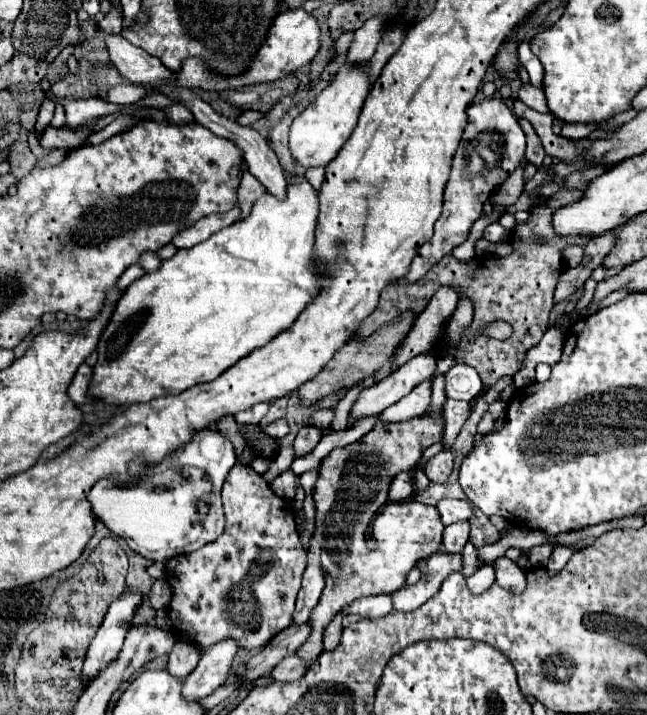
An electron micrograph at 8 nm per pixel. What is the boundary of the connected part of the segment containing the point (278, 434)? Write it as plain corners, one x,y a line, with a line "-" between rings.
278,419
278,421
274,421
274,423
268,425
268,431
266,433
270,437
274,437
274,439
282,439
282,437
288,435
288,431
290,431
290,427
288,427
286,419

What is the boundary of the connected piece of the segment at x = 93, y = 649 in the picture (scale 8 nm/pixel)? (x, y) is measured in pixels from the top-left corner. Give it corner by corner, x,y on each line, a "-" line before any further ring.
126,591
116,601
112,601
86,655
86,663
82,671
82,679
86,679
86,683
96,679
96,675
110,661
118,657
124,643
124,635
132,623
134,611
142,603
142,597
144,595
140,591

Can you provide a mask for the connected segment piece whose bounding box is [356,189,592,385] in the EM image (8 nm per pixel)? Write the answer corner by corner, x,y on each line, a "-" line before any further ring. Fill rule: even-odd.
560,189
558,193
546,197
540,205
534,205
530,209
528,221
514,227
516,241
512,241
514,251
508,257
490,255
490,257
474,257
468,263
460,263
452,255
446,255
446,257
442,257
442,261
438,265
434,265
434,269
430,269
430,273
426,273
426,277
422,277
422,281
404,283
404,285
400,285
398,281
390,283
382,291
378,307
374,309
374,313
370,317
366,317
366,321
362,321
356,335
368,337
380,325
398,317
400,311
422,313
424,307
428,305
430,297
436,293
436,289
440,285
450,285
460,295
468,295
470,301
474,303
474,321
464,331
464,335
458,343
456,363
472,365
478,371
478,375
482,377
484,385
494,385
504,375
512,377
520,369
524,353
530,347
538,345
538,341
542,339
542,333
548,329
548,317
554,307
554,289
556,289
560,273
564,271
562,251
570,245
584,247
592,239
590,235
562,237
562,235
554,233
554,227
552,227
552,215
560,207
576,203
582,197
584,197
584,193
578,189
-
498,319
512,325
512,335
504,341
492,339
484,333
484,329
492,321
498,321

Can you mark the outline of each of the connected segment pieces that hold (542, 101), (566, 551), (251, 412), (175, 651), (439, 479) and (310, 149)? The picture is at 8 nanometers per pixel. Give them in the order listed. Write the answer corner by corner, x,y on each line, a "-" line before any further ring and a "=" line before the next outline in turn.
522,85
518,89
518,99
522,103
526,103
528,107
532,107
534,111
542,111
548,113
548,105
546,105
546,97
542,93
542,89
534,87
534,85
=
554,547
554,551
552,551
552,557
550,557
550,561
548,561
548,571
550,573
556,573
556,571
560,571
566,563
568,563
568,559
574,555
574,553
578,553
580,549
578,547
=
260,403
260,405
254,405
252,409
246,409
246,411
240,411
236,413
236,423
238,425
258,425
260,419
266,415
266,409
268,409
270,403
=
187,643
185,645
175,644
169,654
169,660
172,663
168,664
168,671
171,675
178,678
185,678
190,672
194,670
201,654
198,648
=
440,451
438,455
434,455
426,467
424,467
424,473
428,475
430,481
436,481
436,483
446,483
446,479
450,477
452,473
452,453
450,451
=
344,63
330,81
330,85
322,93
318,93
316,99
290,125
292,157
304,167
328,165
354,131
354,125
366,101
366,93
370,93
370,87
372,87
370,63
364,65

